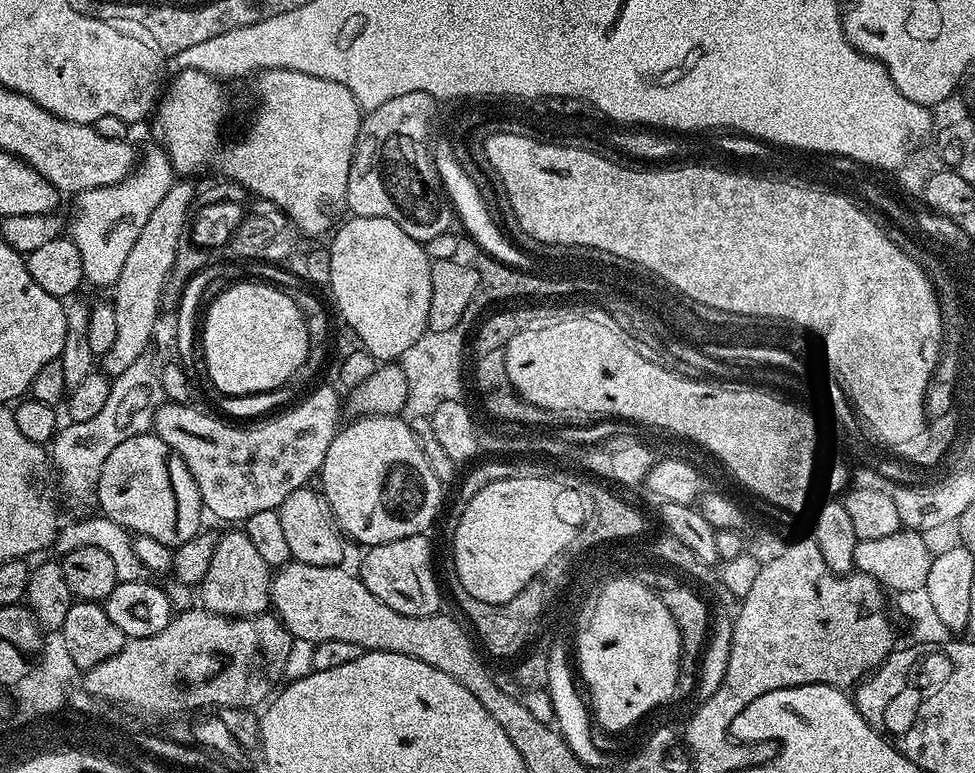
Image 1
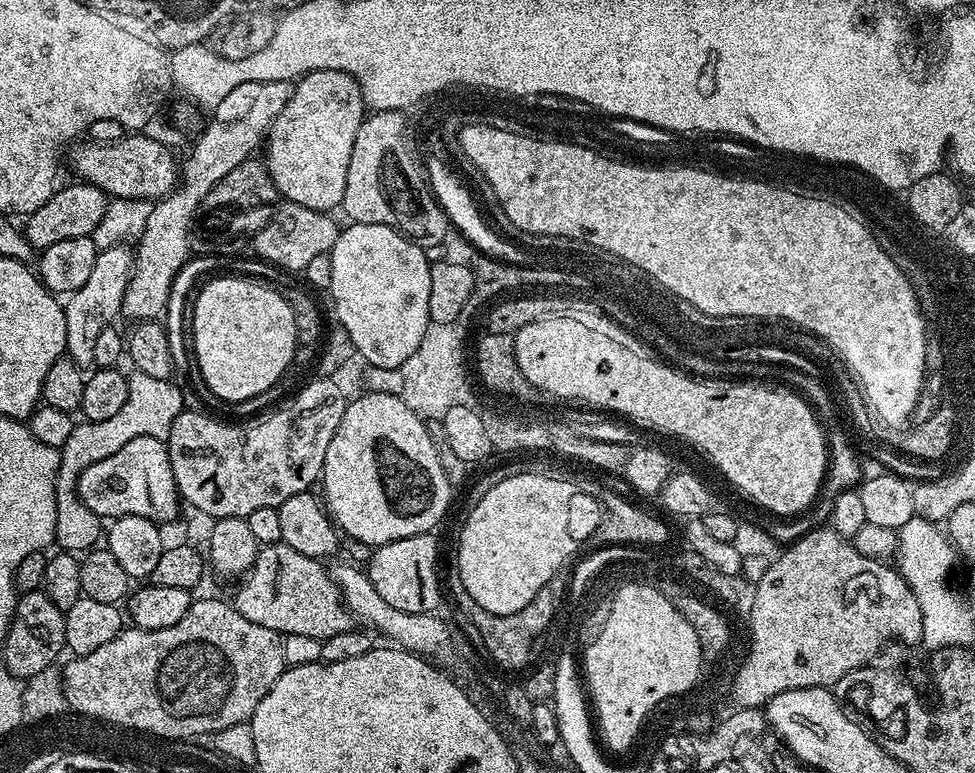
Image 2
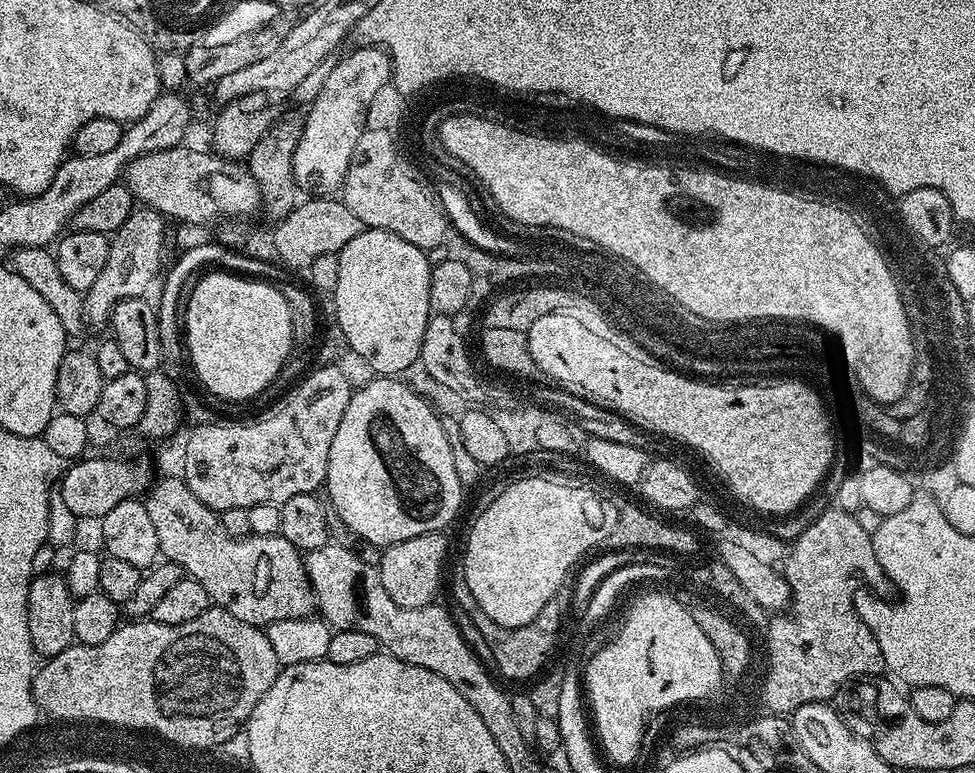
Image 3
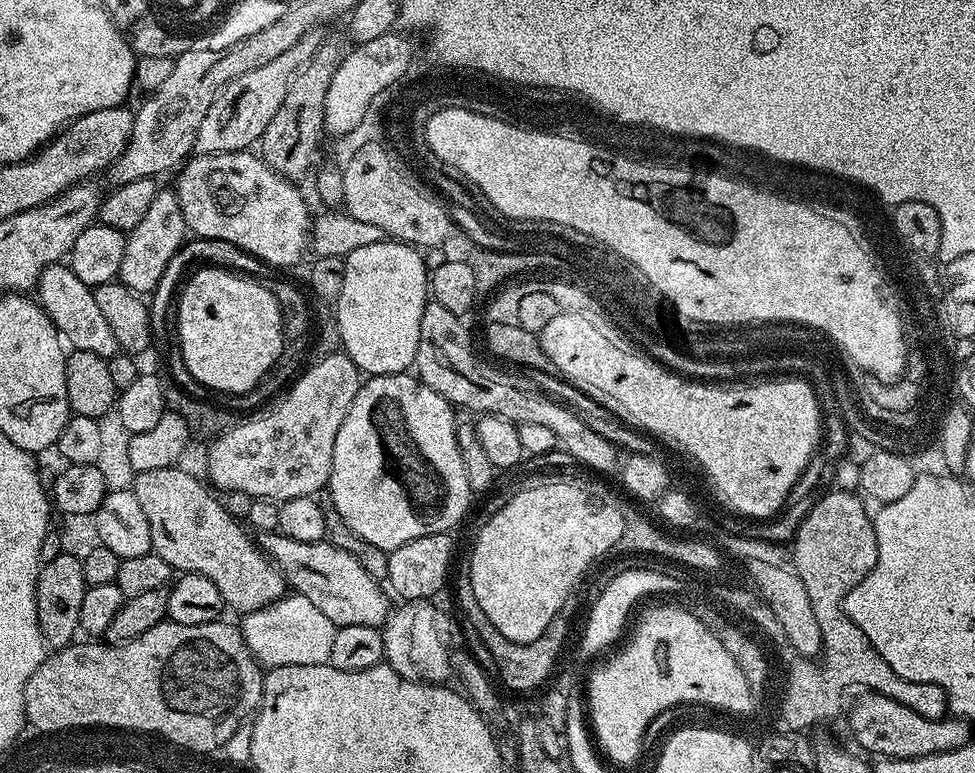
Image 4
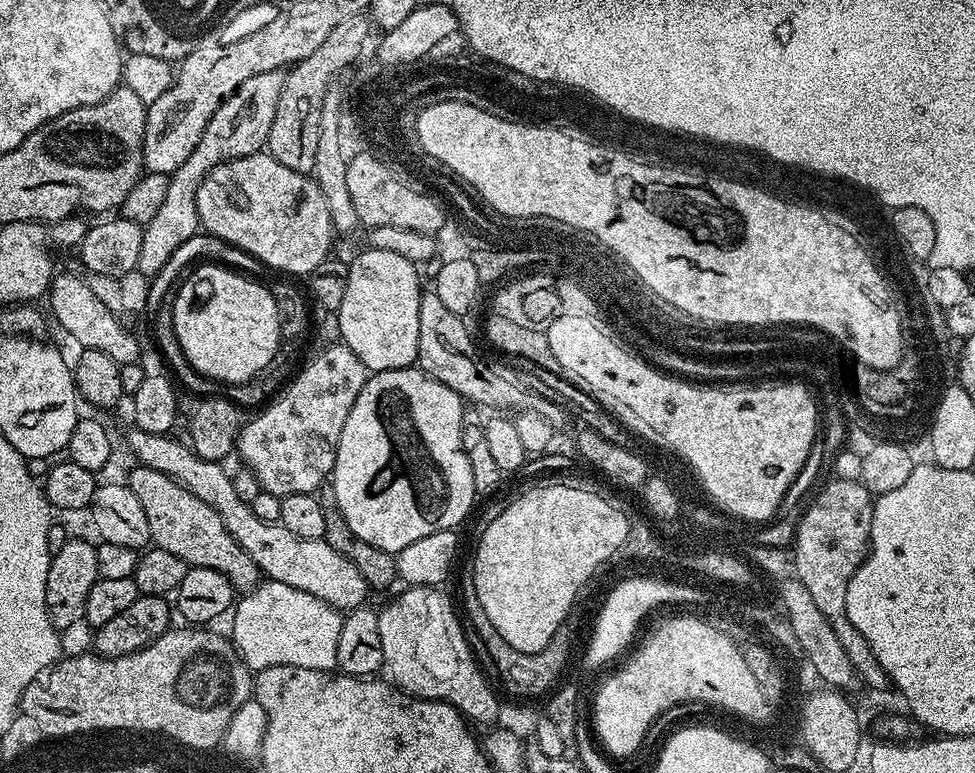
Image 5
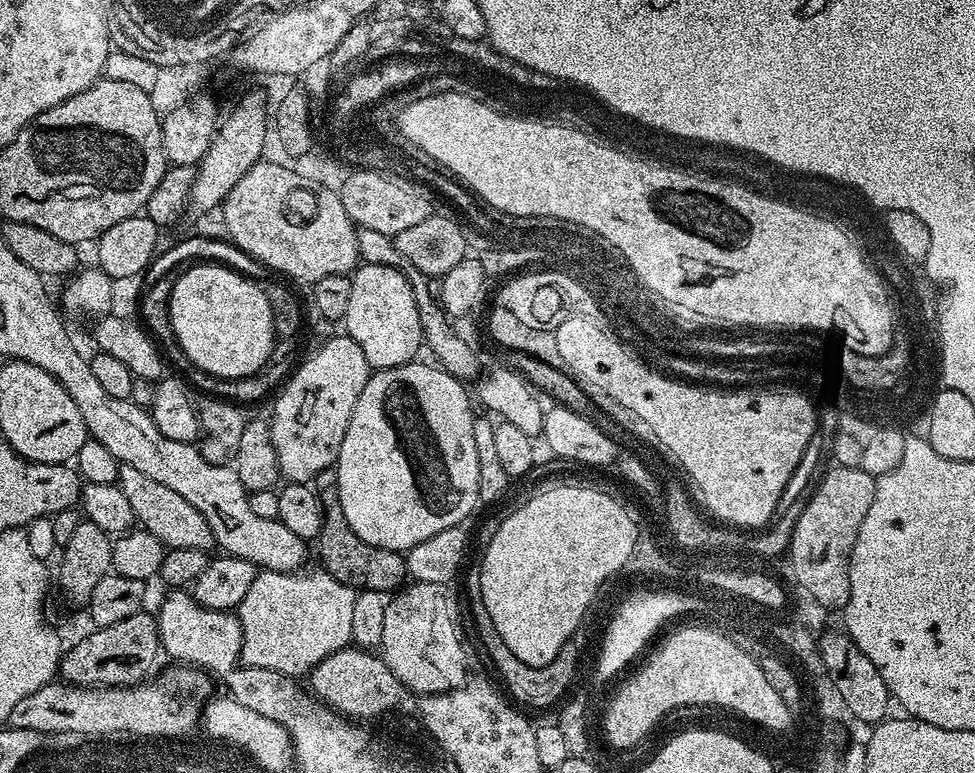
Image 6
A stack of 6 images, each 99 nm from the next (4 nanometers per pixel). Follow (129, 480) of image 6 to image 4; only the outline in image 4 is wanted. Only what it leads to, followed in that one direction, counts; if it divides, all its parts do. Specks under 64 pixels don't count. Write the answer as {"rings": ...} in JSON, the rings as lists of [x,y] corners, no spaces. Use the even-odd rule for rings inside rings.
{"rings":[[[183,466],[146,470],[135,473],[131,484],[131,492],[142,504],[142,511],[150,524],[152,551],[157,552],[177,573],[202,574],[202,578],[210,578],[214,586],[222,593],[225,605],[239,614],[247,614],[254,610],[262,610],[280,599],[286,592],[284,575],[276,565],[260,551],[259,543],[244,533],[245,525],[237,517],[232,516],[223,506],[221,497],[203,479],[191,476]]]}

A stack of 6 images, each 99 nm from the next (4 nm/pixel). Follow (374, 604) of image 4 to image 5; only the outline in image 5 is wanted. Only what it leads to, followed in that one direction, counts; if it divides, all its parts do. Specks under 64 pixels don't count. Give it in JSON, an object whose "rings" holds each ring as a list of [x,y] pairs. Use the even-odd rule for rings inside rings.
{"rings":[[[133,427],[132,433],[126,439],[129,451],[145,468],[153,468],[162,474],[172,476],[182,486],[190,489],[195,496],[202,498],[206,506],[214,506],[230,534],[250,554],[252,561],[260,567],[261,573],[269,580],[277,580],[286,586],[294,586],[294,590],[306,590],[306,594],[314,594],[314,598],[322,598],[337,610],[351,610],[359,608],[370,595],[368,584],[358,574],[358,566],[350,562],[334,546],[325,540],[311,540],[310,538],[294,538],[290,530],[281,524],[267,524],[254,514],[251,504],[244,504],[238,494],[234,494],[232,476],[224,473],[225,465],[214,461],[201,460],[187,443],[179,444],[171,440],[171,435],[150,434],[141,428]]]}

